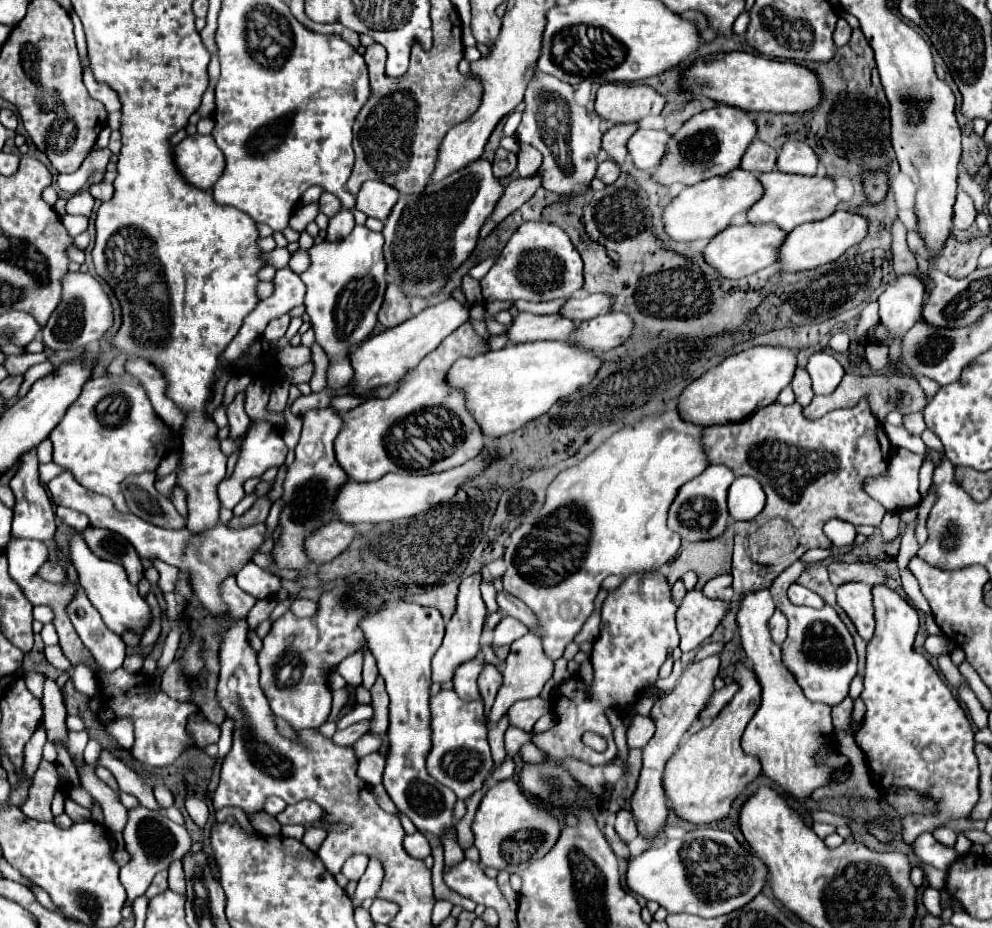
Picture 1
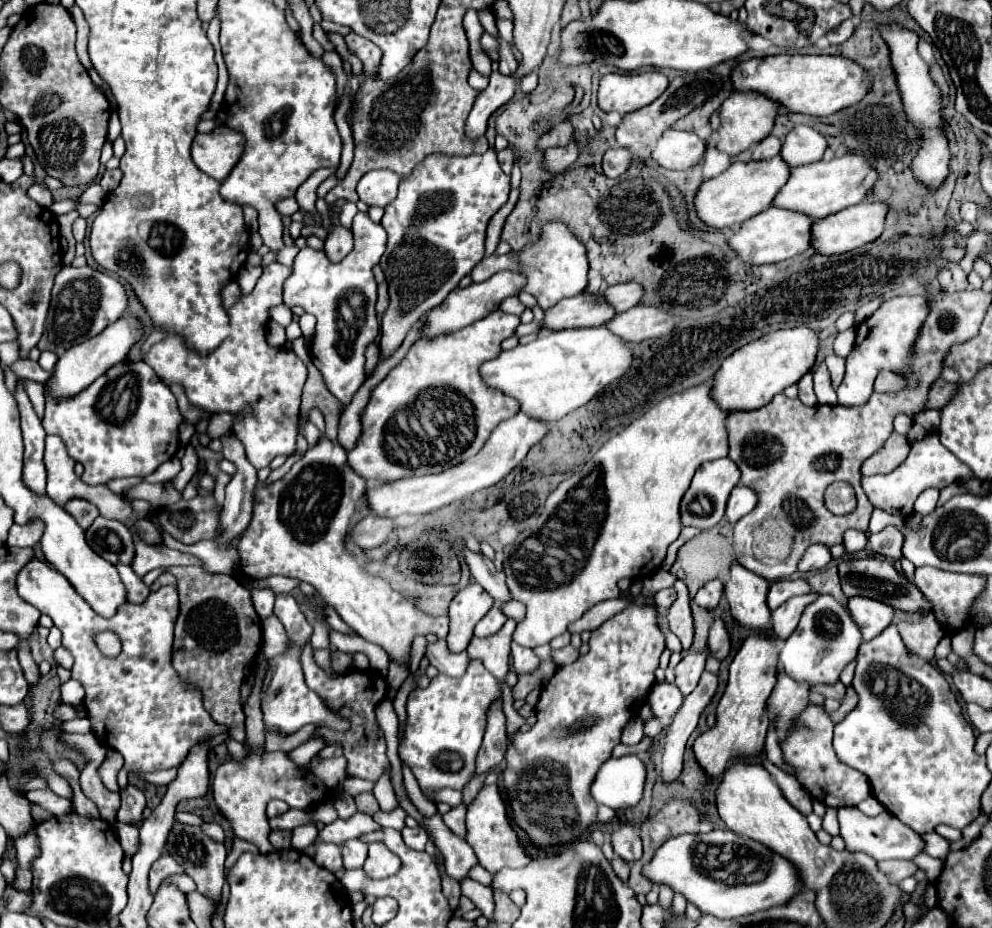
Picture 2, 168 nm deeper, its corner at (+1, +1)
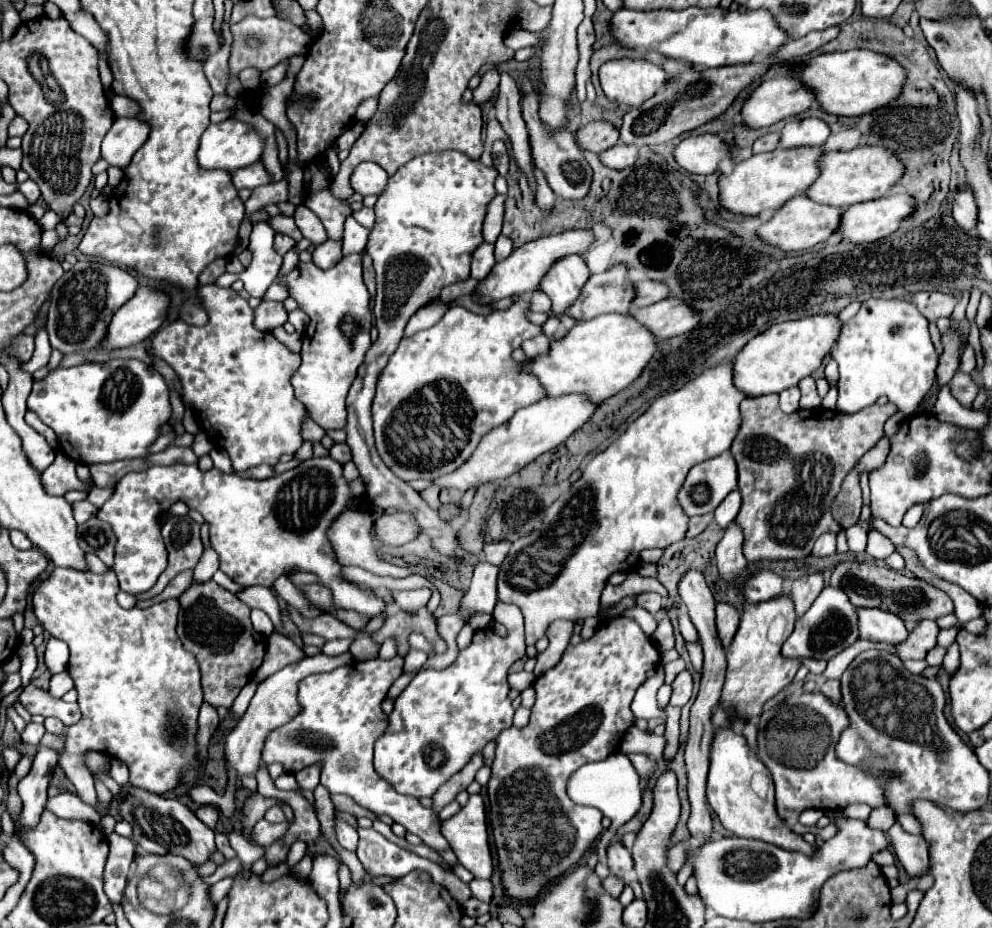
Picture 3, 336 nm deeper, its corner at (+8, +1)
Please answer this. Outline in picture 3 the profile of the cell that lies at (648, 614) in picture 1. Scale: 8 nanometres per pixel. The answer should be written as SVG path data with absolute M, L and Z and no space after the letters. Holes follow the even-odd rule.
M613 617L607 621L607 627L603 629L603 623L597 627L595 635L585 641L585 643L579 643L575 647L567 647L561 661L549 669L547 673L539 675L537 681L533 683L535 691L537 691L537 699L535 699L535 705L531 709L531 719L529 719L529 725L525 729L515 729L515 727L509 727L505 731L499 733L497 737L497 749L495 749L495 759L493 759L493 773L491 773L491 779L489 779L489 801L491 801L491 827L493 827L493 837L495 837L495 847L497 847L497 855L499 855L499 863L501 863L501 871L503 871L503 885L507 889L507 895L513 897L513 899L533 899L537 897L545 887L549 887L551 883L555 883L563 873L567 873L575 863L579 863L579 859L583 857L583 853L591 847L593 839L601 833L601 811L597 809L591 809L591 807L583 807L583 805L575 805L569 795L567 795L567 781L571 777L571 773L575 773L581 765L585 763L591 763L591 761L599 761L599 759L605 759L607 755L615 753L619 749L619 743L625 735L625 731L633 725L633 713L629 709L633 697L635 697L635 691L645 683L647 679L647 671L649 669L655 669L659 665L659 649L655 647L655 643L651 641L651 637L647 637L639 623L631 617Z

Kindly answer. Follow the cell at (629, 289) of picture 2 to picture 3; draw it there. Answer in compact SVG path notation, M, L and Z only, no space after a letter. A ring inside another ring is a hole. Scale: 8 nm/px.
M637 281L633 289L635 289L633 307L645 307L657 303L669 295L669 289L663 283L655 283L655 281Z

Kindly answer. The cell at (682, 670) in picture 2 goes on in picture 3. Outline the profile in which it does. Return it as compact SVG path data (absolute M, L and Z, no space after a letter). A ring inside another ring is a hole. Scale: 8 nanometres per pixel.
M681 671L675 681L671 683L673 695L671 695L671 705L683 707L691 699L691 689L693 689L693 677L689 671Z

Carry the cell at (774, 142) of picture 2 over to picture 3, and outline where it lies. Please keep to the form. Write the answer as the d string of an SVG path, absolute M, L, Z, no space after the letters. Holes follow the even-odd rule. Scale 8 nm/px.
M767 133L767 135L759 137L759 139L753 143L753 151L755 151L755 153L765 153L765 151L777 149L777 145L779 145L779 133Z

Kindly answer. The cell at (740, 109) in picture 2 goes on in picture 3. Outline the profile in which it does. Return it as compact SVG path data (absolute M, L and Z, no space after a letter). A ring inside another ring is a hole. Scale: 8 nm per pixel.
M791 77L767 79L743 101L743 125L747 129L771 127L777 121L807 111L813 101L811 91Z

